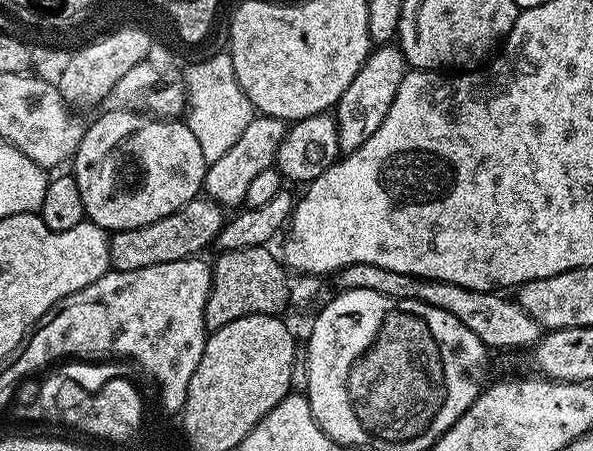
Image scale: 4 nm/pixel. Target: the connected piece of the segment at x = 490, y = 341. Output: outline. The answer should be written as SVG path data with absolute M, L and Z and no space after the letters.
M360 263L344 267L336 272L338 288L349 290L351 288L371 289L372 292L383 293L392 299L417 299L425 304L434 305L458 317L463 325L479 337L486 348L513 349L515 347L534 346L543 334L543 329L526 313L516 300L509 300L498 292L469 290L463 286L451 285L449 282L420 279L414 275L395 273L394 270L383 269L382 266Z

